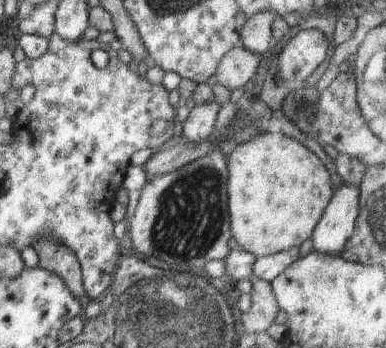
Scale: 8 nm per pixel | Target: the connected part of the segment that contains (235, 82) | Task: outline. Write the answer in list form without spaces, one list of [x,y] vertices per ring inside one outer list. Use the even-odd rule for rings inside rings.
[[[244,47],[231,49],[218,64],[215,73],[217,82],[231,92],[249,87],[261,60],[262,55],[252,53]]]

